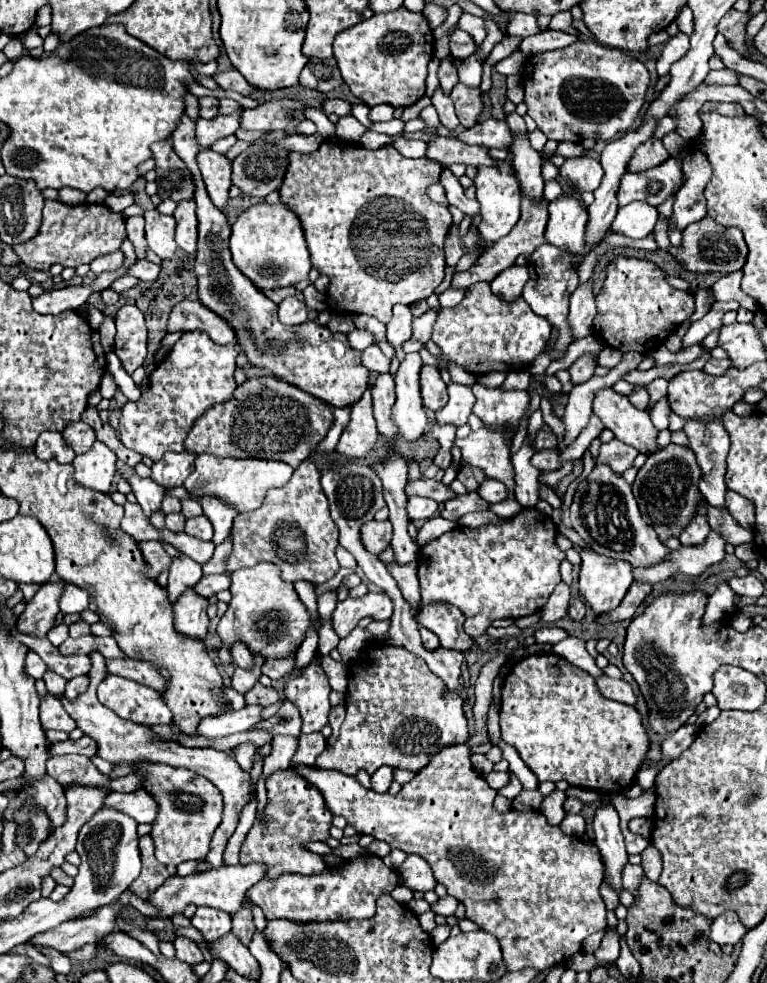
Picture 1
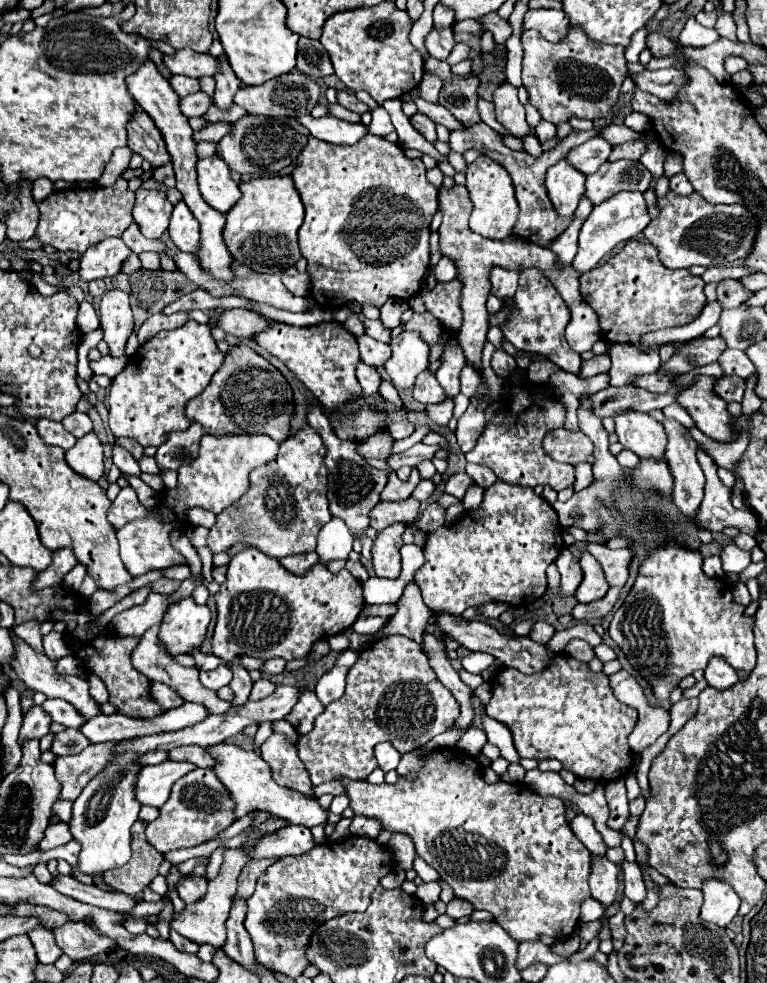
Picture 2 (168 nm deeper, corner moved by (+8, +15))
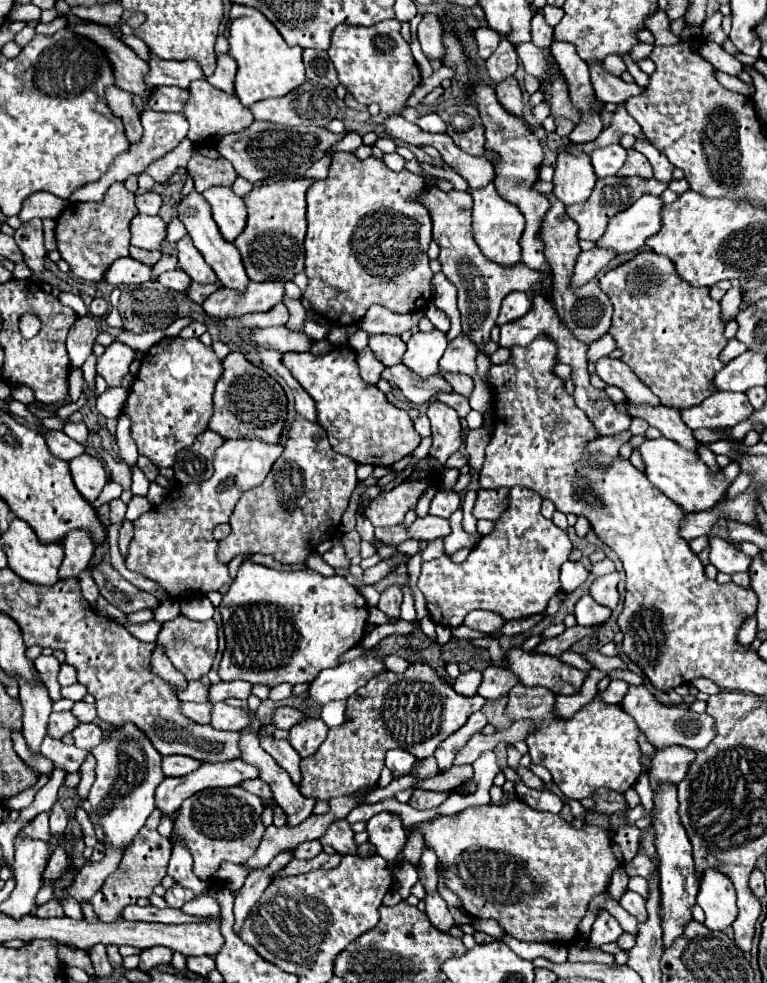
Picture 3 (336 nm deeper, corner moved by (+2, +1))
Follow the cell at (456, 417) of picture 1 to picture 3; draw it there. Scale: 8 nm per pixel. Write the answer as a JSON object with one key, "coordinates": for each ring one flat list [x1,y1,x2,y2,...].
{"coordinates":[[459,334,453,338,439,362,441,370,445,372,463,372,463,374,477,374,477,346,471,342,469,336]]}

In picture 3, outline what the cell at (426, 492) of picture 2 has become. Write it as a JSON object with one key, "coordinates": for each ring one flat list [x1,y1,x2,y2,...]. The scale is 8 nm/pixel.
{"coordinates":[[441,490,441,492,437,492,437,494,433,496,429,514,441,516,441,518,449,518,449,516,459,508,459,504,461,504,461,498,459,498,457,494]]}

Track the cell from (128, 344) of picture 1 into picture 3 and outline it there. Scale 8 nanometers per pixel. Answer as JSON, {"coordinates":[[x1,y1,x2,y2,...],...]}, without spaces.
{"coordinates":[[113,342,105,348,105,352,97,358,97,376,103,376,107,386,121,386,123,376,129,372,129,364,133,362,133,348]]}

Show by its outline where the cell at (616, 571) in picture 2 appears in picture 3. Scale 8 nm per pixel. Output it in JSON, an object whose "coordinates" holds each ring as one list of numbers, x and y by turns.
{"coordinates":[[613,572,613,574,607,574,607,576,601,576,597,578,591,588,589,588,589,594,595,602,615,610,617,602,619,602,619,592,617,592,617,582,619,582,619,574]]}

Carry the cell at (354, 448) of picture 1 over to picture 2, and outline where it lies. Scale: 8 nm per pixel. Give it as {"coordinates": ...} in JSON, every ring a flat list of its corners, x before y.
{"coordinates":[[359,362,357,366,357,380,361,384,361,394,367,398,369,394,375,394,379,390,379,384,381,384,381,376,377,374,377,370,373,366,367,366,363,362]]}

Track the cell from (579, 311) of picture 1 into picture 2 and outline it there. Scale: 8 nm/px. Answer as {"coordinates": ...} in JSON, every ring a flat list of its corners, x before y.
{"coordinates":[[619,192,611,198,607,198,605,202,601,202,599,206,593,208,593,212,589,214,589,218,585,220,581,234,579,234,579,252,573,260,573,268,579,274,585,274,589,270,593,270,597,266,597,262,609,252,613,250,619,242,629,240,633,236,637,236,639,232,643,232,643,228,651,222,649,214,647,214,647,206,645,206,645,198,641,192]]}

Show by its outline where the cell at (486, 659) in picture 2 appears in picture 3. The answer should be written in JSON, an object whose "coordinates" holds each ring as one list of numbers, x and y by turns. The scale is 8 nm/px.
{"coordinates":[[469,670,465,674,461,674,455,684,453,684,453,690,461,696,475,696,477,694,477,688,481,684,481,672,479,670]]}

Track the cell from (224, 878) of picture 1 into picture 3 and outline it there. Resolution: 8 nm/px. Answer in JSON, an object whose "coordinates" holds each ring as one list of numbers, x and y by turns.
{"coordinates":[[317,840,317,842,303,842,301,846,297,846,295,848,295,858,315,858,319,852,323,850,323,846,321,846,321,842]]}

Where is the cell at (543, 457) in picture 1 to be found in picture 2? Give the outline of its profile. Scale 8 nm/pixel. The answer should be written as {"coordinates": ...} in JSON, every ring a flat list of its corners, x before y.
{"coordinates":[[557,428,543,438,543,450,557,462,577,464,577,462,593,462,591,440,579,432,567,432,565,428]]}

